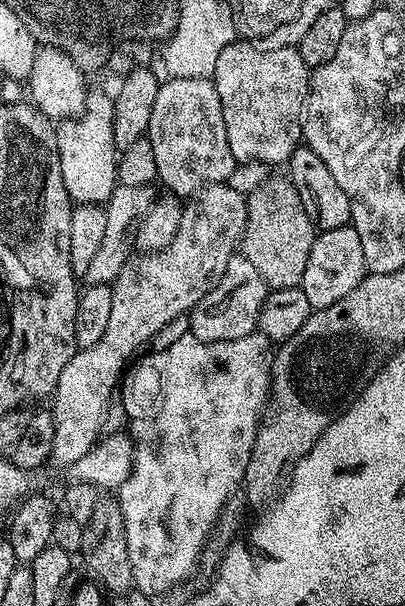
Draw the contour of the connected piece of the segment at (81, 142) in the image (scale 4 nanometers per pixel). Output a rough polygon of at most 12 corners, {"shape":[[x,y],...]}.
{"shape":[[96,92],[56,128],[76,204],[116,189],[113,97]]}

